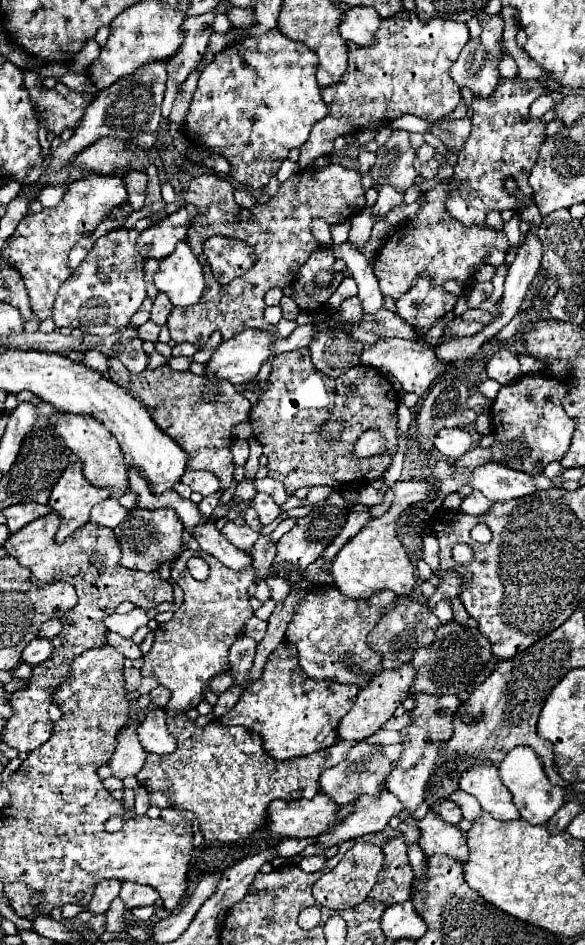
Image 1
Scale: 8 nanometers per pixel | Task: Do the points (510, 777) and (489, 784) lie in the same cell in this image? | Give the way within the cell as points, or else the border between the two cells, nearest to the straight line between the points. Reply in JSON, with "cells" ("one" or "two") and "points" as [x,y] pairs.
{"cells":"two","points":[[498,766],[501,783],[511,792],[513,801],[519,810],[520,818]]}

